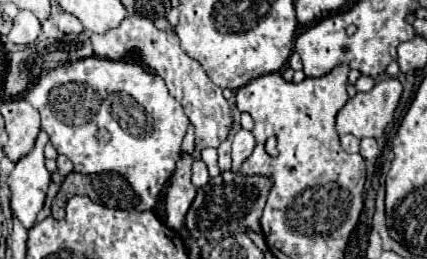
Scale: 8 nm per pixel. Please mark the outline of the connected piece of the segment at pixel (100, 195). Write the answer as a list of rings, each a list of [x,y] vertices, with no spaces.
[[[71,172],[65,176],[61,190],[57,192],[53,206],[51,206],[51,216],[55,220],[61,220],[65,214],[65,202],[71,196],[89,196],[93,202],[109,206],[109,208],[121,208],[121,210],[131,210],[137,206],[139,198],[131,190],[129,182],[115,172],[101,172],[101,174],[77,174]]]

